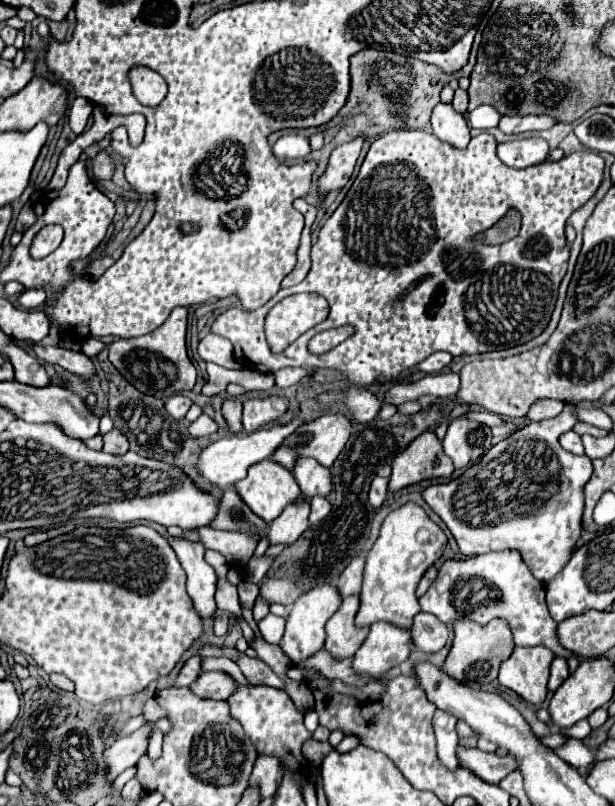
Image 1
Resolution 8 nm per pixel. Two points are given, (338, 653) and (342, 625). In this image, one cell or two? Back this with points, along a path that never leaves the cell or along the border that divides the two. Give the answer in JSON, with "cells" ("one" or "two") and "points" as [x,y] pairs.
{"cells":"one","points":[[341,639]]}

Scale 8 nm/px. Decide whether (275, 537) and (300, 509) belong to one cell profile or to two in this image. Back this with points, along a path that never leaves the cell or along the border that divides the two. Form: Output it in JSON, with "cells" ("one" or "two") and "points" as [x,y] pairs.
{"cells":"one","points":[[288,523]]}

